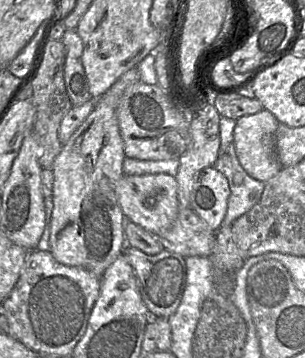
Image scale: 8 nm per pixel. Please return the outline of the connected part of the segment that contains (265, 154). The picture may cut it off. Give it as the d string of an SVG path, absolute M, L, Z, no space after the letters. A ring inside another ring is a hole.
M263 108L255 114L238 118L234 127L235 152L241 166L252 178L264 183L283 168L278 159L275 140L279 124L275 116Z

